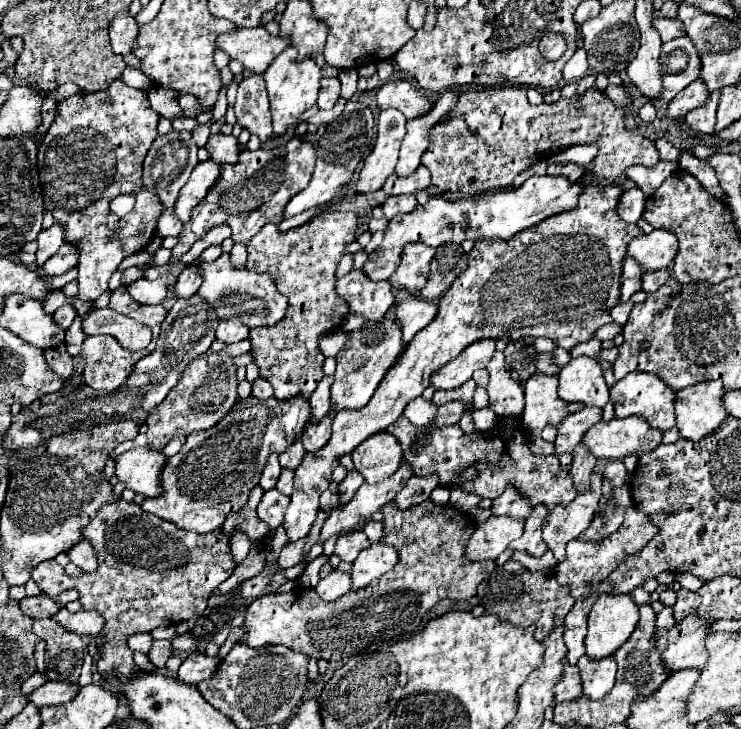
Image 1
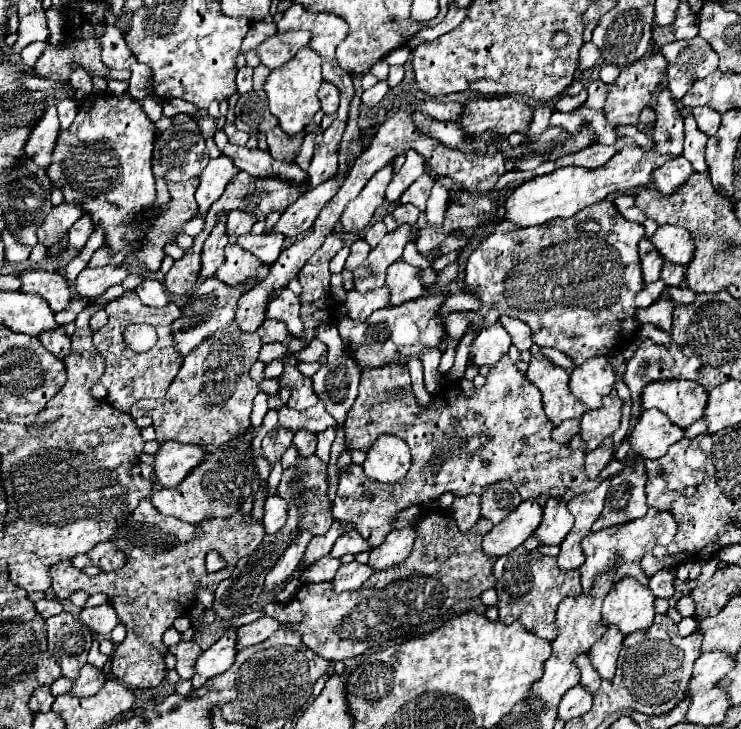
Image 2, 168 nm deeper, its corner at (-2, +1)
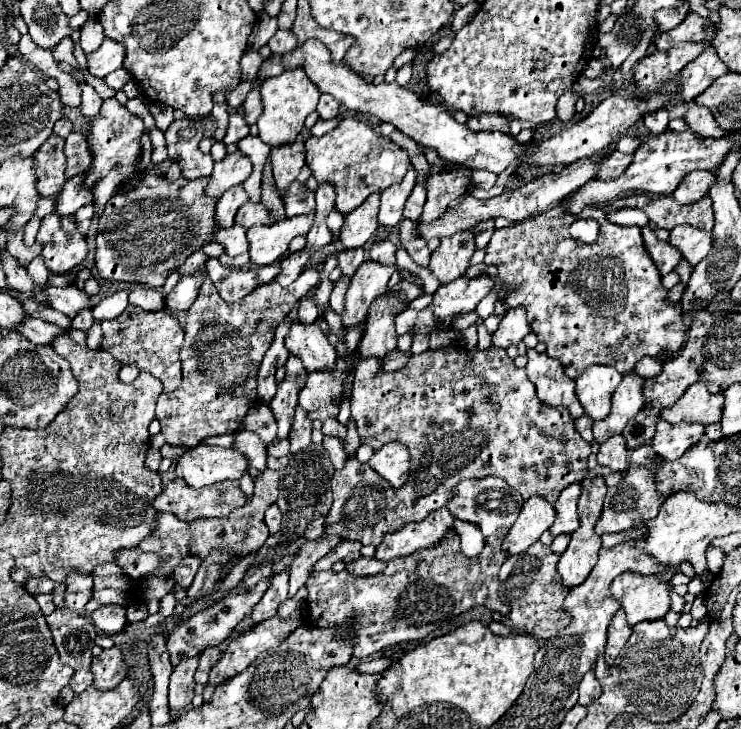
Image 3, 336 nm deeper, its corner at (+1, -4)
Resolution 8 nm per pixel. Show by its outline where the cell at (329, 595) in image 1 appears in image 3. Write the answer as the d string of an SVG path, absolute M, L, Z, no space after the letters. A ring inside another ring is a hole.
M359 557L357 561L353 563L347 563L347 573L351 575L357 575L357 577L369 577L369 575L377 575L385 569L385 563L377 561L377 559L365 559L365 557Z

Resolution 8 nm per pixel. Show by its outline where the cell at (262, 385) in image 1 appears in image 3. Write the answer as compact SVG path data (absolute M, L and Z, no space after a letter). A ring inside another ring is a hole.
M329 419L329 421L323 423L323 433L325 433L325 435L333 435L333 437L341 437L341 439L345 439L347 427L343 427L337 419Z

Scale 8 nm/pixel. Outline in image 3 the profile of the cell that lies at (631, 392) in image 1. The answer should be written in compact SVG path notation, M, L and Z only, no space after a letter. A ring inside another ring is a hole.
M693 383L681 399L673 407L665 407L661 411L661 419L669 421L671 425L675 423L717 423L721 419L721 395L713 395L707 391L703 383Z

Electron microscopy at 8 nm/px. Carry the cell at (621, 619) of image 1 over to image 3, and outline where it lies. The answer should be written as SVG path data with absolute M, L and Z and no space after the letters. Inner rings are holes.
M621 573L611 583L611 597L621 603L631 627L641 621L661 619L671 603L667 583L657 575L643 577L637 573Z

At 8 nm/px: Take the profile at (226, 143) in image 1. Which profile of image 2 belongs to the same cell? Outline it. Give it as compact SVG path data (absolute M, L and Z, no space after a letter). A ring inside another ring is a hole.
M218 130L214 140L222 154L230 156L240 170L248 172L254 178L284 178L284 182L292 182L292 186L304 186L308 182L306 172L300 170L298 164L276 160L268 154L268 150L260 150L260 148L250 150L246 146L234 146L228 142L224 130Z

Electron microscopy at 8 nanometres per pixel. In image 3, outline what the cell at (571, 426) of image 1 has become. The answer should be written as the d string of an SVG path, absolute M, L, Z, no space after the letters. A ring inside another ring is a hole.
M625 375L619 387L611 397L611 411L603 421L593 423L593 437L597 443L605 443L609 437L619 435L629 419L637 415L643 407L641 399L641 383L643 377L639 375Z

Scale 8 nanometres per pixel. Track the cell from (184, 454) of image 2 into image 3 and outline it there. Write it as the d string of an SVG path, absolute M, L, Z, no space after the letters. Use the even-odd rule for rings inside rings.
M209 445L191 447L175 461L175 475L195 489L225 479L241 479L245 469L247 461L241 453Z

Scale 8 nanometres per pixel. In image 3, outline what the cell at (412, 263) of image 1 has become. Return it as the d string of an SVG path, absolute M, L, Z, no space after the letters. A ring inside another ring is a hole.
M387 289L387 293L379 295L367 313L367 325L363 333L363 341L359 345L359 355L379 357L383 359L387 351L397 347L397 333L395 333L395 317L409 307L407 297L403 291Z

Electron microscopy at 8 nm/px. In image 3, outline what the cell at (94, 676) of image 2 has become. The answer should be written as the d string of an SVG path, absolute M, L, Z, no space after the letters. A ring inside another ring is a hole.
M119 647L103 649L101 655L93 657L91 673L93 673L93 687L97 687L99 691L109 691L111 687L117 687L127 673Z

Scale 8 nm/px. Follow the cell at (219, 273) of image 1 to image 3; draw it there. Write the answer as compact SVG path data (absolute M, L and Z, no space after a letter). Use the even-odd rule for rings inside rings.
M293 321L289 337L285 337L285 347L303 361L307 371L319 371L335 363L335 347L329 345L327 337L315 323L305 325L301 321Z

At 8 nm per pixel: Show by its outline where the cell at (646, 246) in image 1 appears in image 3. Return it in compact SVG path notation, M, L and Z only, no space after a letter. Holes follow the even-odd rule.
M677 225L671 229L667 243L673 245L675 249L679 249L683 259L691 267L695 267L709 253L709 249L713 245L713 235L703 229L691 227L691 225Z

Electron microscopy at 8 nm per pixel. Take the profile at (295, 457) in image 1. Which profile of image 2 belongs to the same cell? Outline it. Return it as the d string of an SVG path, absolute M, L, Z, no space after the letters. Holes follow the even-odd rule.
M300 430L294 436L294 444L298 446L300 454L304 454L304 456L314 454L314 450L316 450L316 434L308 432L308 430Z

